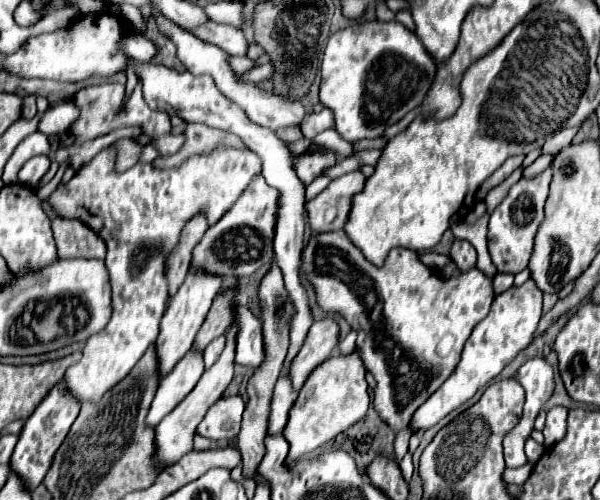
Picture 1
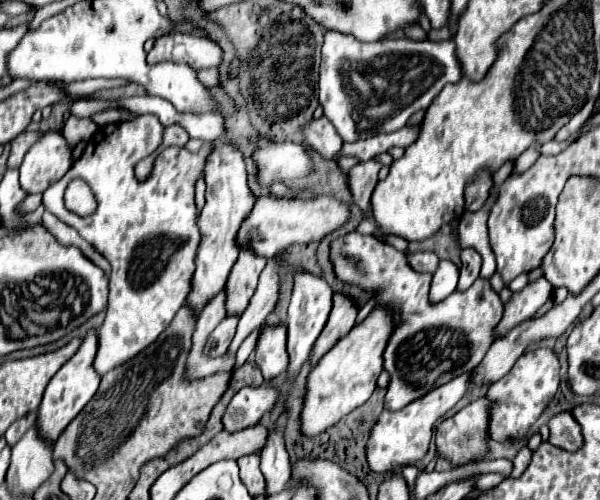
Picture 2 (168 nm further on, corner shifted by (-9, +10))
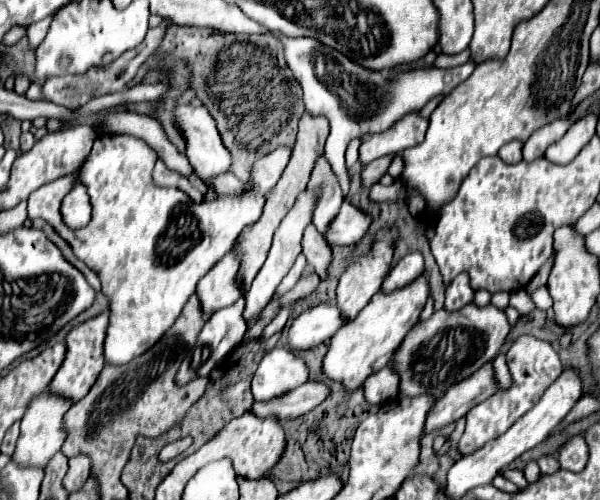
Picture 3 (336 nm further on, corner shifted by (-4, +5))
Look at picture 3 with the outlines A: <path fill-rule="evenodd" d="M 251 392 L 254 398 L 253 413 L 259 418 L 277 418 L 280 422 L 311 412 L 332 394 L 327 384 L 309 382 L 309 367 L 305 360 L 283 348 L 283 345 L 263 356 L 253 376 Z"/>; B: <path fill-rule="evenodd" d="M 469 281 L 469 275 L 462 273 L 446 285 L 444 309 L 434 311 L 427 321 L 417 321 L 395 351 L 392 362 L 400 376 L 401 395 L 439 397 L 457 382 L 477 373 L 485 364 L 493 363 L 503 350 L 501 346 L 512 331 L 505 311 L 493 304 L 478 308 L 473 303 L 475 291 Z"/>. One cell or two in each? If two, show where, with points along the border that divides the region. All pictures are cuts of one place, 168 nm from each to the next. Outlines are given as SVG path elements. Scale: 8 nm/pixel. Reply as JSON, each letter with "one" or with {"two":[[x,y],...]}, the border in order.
{"A":{"two":[[308,381],[269,401],[254,401]]},"B":{"two":[[472,303],[467,303],[454,311],[444,310]]}}

